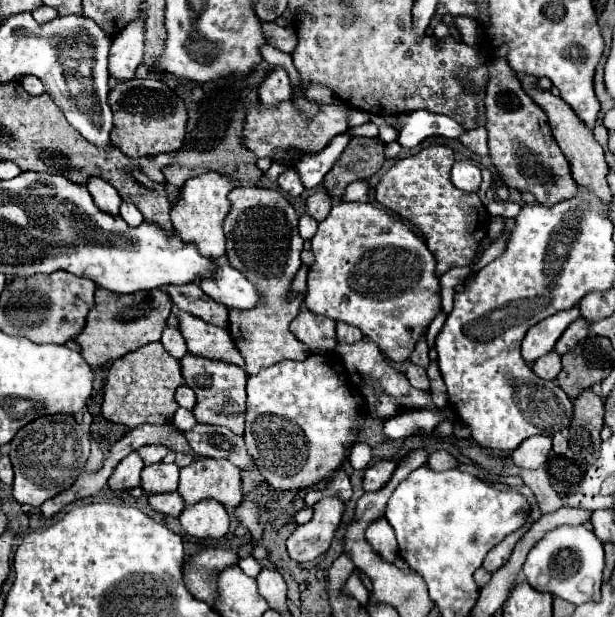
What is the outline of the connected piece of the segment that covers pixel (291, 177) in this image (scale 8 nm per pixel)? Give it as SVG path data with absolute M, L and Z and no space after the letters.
M287 167L287 169L279 175L277 183L279 183L279 187L281 187L283 191L287 191L289 195L301 195L301 193L303 193L303 183L301 183L299 173L297 173L295 167Z

